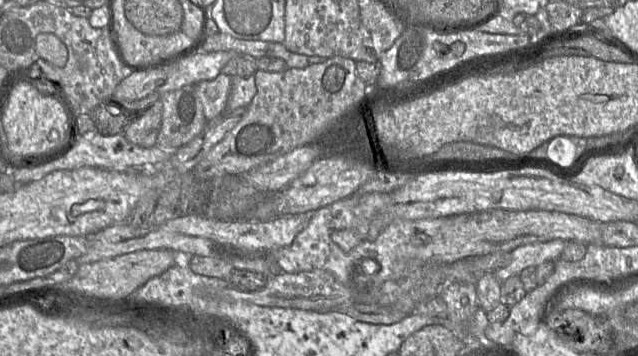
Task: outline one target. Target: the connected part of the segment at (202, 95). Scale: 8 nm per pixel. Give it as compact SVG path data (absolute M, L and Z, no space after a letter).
M220 73L213 80L201 81L195 85L206 121L217 118L225 111L231 91L231 82L231 76Z

